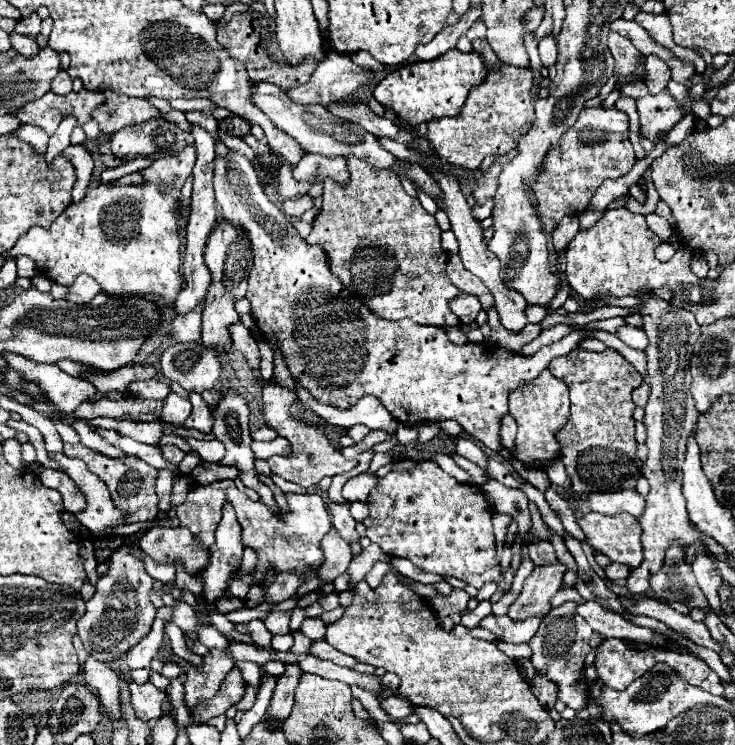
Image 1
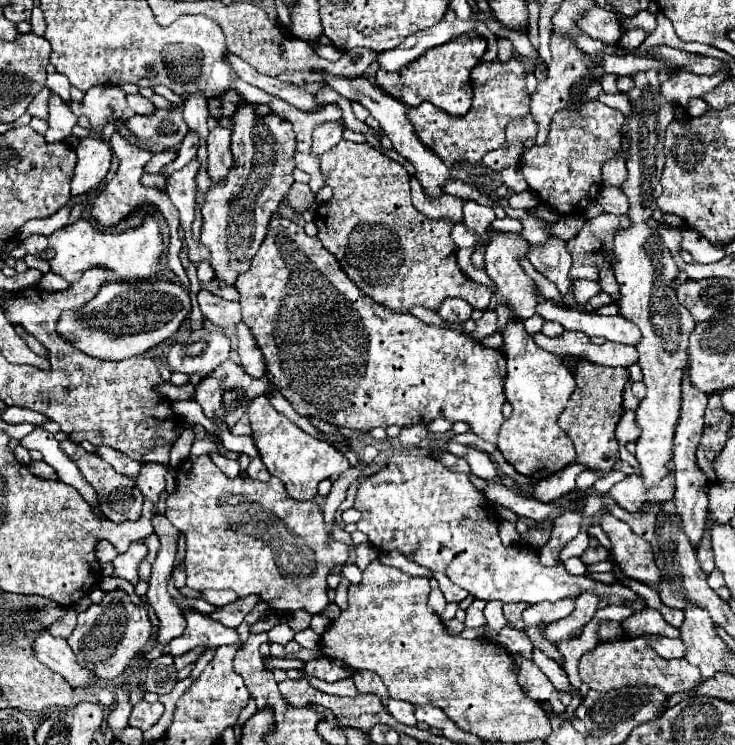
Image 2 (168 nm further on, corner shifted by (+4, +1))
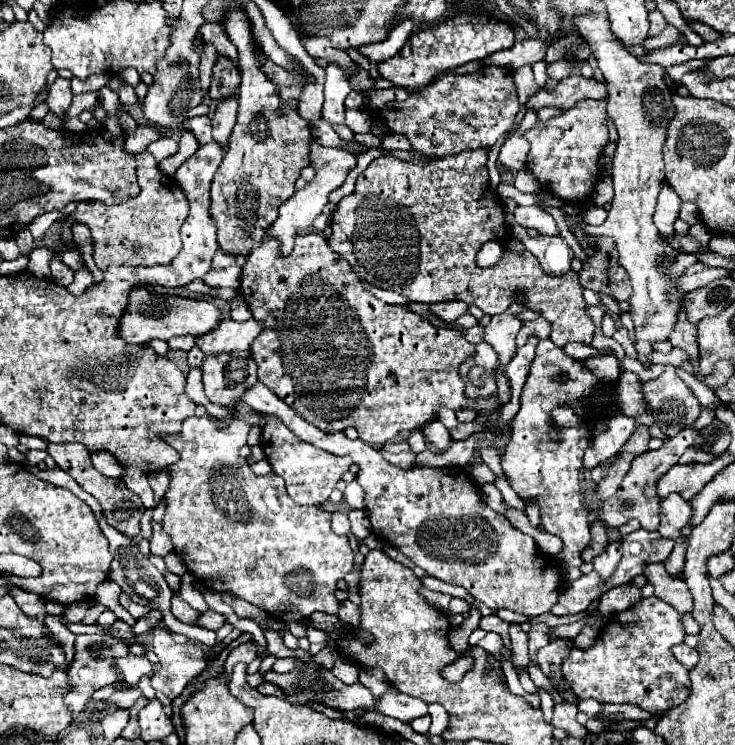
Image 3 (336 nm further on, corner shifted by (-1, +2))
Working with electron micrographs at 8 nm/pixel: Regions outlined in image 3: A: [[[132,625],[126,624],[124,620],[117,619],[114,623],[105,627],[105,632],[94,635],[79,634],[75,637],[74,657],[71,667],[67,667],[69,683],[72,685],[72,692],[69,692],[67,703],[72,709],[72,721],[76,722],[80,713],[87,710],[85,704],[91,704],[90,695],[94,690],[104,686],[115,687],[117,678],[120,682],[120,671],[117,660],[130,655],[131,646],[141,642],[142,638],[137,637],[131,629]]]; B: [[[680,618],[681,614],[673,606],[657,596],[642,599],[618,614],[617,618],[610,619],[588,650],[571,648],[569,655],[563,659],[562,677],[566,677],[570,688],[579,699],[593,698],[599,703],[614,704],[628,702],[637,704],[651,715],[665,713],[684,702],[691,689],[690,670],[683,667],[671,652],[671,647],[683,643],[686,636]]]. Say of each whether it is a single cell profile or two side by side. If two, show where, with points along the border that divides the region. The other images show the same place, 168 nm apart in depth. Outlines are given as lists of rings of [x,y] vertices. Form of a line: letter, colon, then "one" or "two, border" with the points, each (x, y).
A: one
B: one

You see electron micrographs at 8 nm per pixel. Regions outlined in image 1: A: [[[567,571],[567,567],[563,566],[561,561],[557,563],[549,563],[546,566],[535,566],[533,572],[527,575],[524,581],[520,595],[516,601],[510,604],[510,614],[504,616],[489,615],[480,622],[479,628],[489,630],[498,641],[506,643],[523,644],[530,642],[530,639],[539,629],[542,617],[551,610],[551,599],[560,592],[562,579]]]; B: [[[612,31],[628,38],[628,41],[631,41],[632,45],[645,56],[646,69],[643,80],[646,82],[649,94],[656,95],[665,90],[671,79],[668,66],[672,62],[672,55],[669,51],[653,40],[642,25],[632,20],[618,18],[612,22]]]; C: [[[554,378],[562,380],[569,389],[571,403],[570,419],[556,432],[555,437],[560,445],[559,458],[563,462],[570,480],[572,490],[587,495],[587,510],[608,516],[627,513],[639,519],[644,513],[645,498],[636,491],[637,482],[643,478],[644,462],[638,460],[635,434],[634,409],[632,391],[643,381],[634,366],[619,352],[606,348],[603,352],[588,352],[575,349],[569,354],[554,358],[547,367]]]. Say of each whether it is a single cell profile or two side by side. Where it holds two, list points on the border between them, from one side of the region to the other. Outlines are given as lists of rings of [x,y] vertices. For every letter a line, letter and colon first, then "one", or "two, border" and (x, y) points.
A: two, border (510, 614), (513, 619), (517, 620), (533, 614), (538, 614), (541, 617)
B: two, border (645, 57), (650, 53), (654, 53), (668, 65)
C: two, border (634, 489), (592, 491), (586, 494)

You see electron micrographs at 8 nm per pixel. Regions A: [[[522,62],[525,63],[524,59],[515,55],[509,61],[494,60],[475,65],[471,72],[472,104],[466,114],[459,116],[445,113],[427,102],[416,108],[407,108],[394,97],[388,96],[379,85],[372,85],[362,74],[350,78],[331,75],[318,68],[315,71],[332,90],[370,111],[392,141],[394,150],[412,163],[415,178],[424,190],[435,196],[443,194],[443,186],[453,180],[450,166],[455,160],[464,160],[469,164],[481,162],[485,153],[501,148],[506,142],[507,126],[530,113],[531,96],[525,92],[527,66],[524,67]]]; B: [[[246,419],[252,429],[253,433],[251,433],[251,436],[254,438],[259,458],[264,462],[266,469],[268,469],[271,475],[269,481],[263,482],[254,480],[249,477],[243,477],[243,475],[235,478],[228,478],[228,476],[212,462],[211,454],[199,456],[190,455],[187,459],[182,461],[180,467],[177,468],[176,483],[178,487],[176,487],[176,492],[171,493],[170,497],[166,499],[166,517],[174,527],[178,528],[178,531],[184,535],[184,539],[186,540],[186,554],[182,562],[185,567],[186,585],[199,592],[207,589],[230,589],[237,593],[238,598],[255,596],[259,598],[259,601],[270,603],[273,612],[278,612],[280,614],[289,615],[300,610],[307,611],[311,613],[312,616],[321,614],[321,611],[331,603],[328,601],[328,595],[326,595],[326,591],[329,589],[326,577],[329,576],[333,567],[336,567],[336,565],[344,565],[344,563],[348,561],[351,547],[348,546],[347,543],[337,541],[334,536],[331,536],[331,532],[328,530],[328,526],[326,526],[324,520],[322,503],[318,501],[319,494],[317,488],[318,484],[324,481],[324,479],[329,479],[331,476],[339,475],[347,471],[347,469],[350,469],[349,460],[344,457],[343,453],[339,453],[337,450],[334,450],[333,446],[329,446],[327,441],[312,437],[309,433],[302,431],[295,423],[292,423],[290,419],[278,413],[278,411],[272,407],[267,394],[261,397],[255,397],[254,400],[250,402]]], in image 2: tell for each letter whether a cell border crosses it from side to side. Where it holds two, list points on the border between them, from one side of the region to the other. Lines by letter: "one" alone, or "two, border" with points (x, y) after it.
A: two, border (407, 108), (405, 116), (415, 135), (443, 162), (450, 165)
B: two, border (271, 476), (276, 476), (281, 481), (289, 497), (300, 500), (317, 499)

